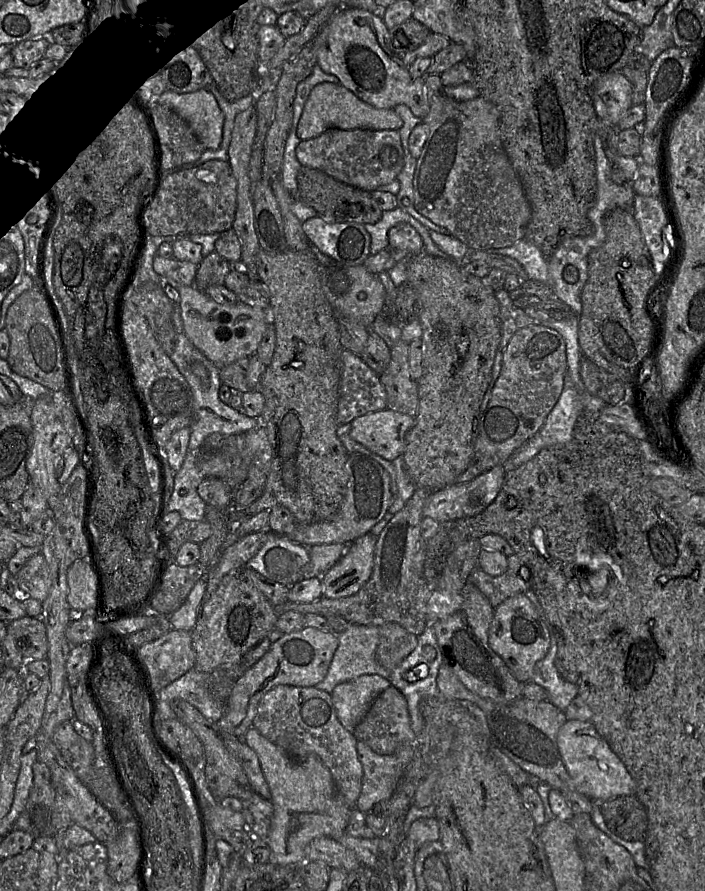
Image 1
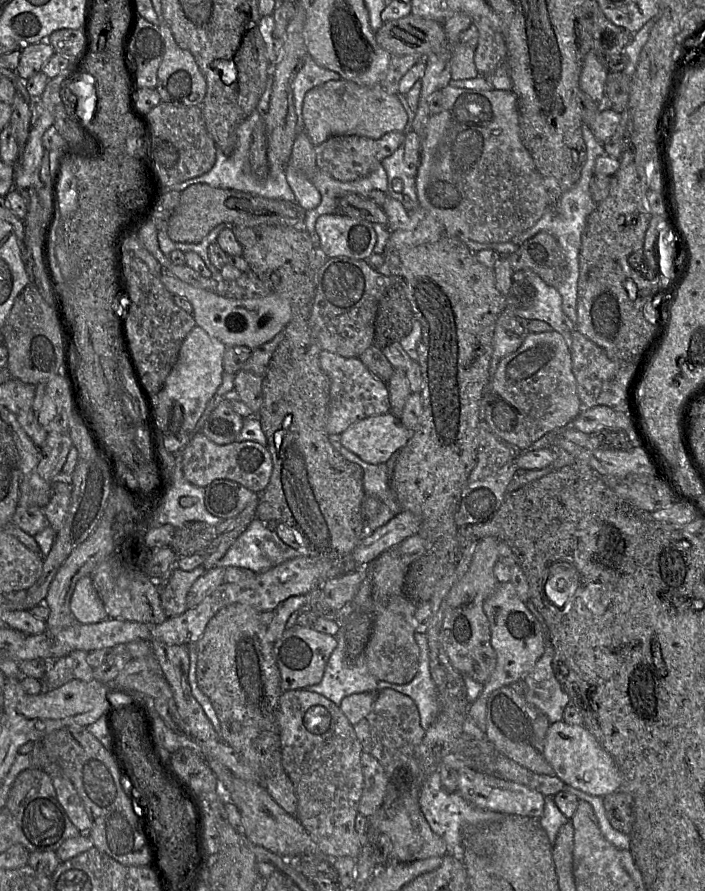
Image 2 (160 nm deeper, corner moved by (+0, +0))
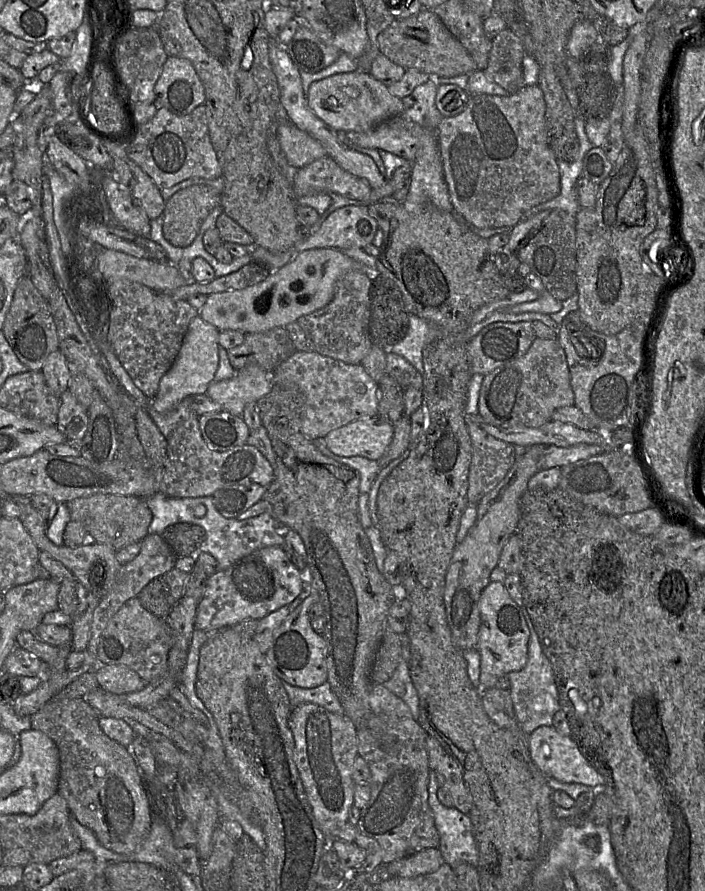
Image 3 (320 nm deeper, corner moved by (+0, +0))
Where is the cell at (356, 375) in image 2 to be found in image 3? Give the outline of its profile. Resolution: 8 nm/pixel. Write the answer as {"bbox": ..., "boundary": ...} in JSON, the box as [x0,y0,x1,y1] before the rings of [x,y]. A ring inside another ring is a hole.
{"bbox":[274,350,379,439],"boundary":[[[295,350],[274,371],[274,384],[296,384],[305,398],[302,433],[309,439],[324,438],[329,432],[353,421],[378,417],[379,385],[359,364],[348,364],[313,351]]]}

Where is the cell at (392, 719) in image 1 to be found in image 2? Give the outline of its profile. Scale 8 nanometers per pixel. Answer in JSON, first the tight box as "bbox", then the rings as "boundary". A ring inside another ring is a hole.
{"bbox":[353,688,447,862],"boundary":[[[389,688],[381,689],[370,712],[353,725],[363,751],[373,755],[383,766],[387,788],[381,806],[368,818],[368,824],[388,835],[392,842],[389,862],[412,862],[447,854],[445,841],[430,827],[420,807],[420,792],[425,781],[419,748],[425,736],[414,701]]]}

